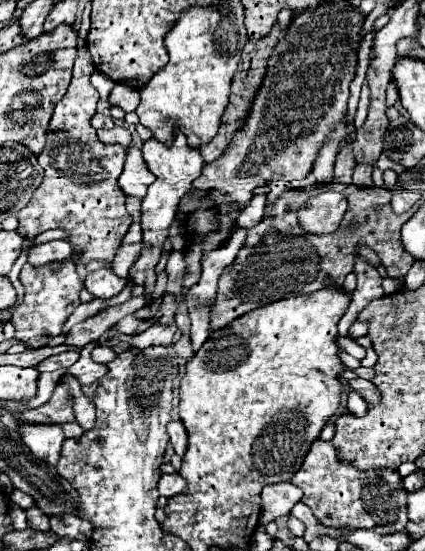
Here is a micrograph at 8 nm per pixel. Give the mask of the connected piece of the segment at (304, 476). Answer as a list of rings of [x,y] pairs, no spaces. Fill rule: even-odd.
[[[322,439],[314,441],[302,469],[292,477],[292,483],[304,491],[302,503],[306,503],[314,517],[326,527],[372,529],[380,535],[392,535],[408,523],[408,493],[402,493],[396,473],[358,473],[358,469],[350,469],[350,465],[342,465],[334,455],[332,443]]]

